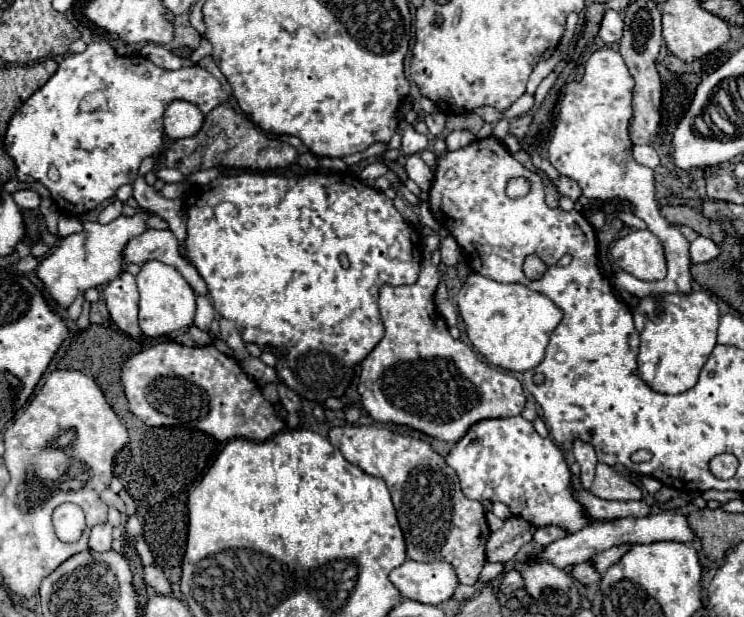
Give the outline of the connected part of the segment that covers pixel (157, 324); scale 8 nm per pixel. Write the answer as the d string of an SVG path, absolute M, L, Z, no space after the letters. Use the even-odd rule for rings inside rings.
M157 259L145 261L135 279L137 279L139 293L141 293L139 327L141 327L143 335L159 337L159 335L167 335L167 333L177 331L177 329L185 329L193 323L195 293L193 293L191 285L183 279L183 275L173 265L161 263Z

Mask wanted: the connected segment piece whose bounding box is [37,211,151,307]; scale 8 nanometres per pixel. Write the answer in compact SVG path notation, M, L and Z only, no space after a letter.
M139 211L133 217L121 215L107 225L91 223L91 221L82 223L83 231L81 233L69 235L37 267L37 277L41 279L41 283L45 285L49 295L53 297L53 301L59 307L69 307L79 293L85 293L89 287L109 283L111 279L121 275L121 271L123 271L123 249L129 243L129 239L147 231L149 215L151 215L149 211Z

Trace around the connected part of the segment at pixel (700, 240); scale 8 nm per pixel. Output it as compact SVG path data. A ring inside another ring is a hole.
M697 237L691 247L689 247L689 257L693 263L705 263L705 261L711 261L719 255L719 247L707 239L707 237Z

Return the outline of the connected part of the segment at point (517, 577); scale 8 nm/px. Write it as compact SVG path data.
M507 569L505 575L503 575L503 579L501 579L501 583L499 583L499 591L505 593L505 595L509 595L509 593L521 589L521 587L523 587L521 573L517 569Z

